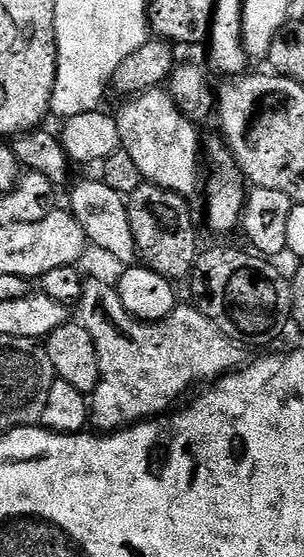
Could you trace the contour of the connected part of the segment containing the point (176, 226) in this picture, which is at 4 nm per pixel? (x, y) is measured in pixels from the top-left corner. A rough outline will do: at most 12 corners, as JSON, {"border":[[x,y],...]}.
{"border":[[141,182],[127,200],[137,250],[170,280],[199,259],[190,201]]}

